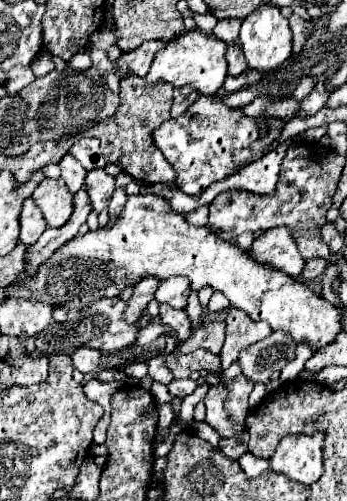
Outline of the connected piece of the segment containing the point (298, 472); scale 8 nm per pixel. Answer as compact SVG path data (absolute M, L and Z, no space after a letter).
M323 432L313 436L291 434L283 438L269 458L271 470L301 484L313 484L323 472Z

